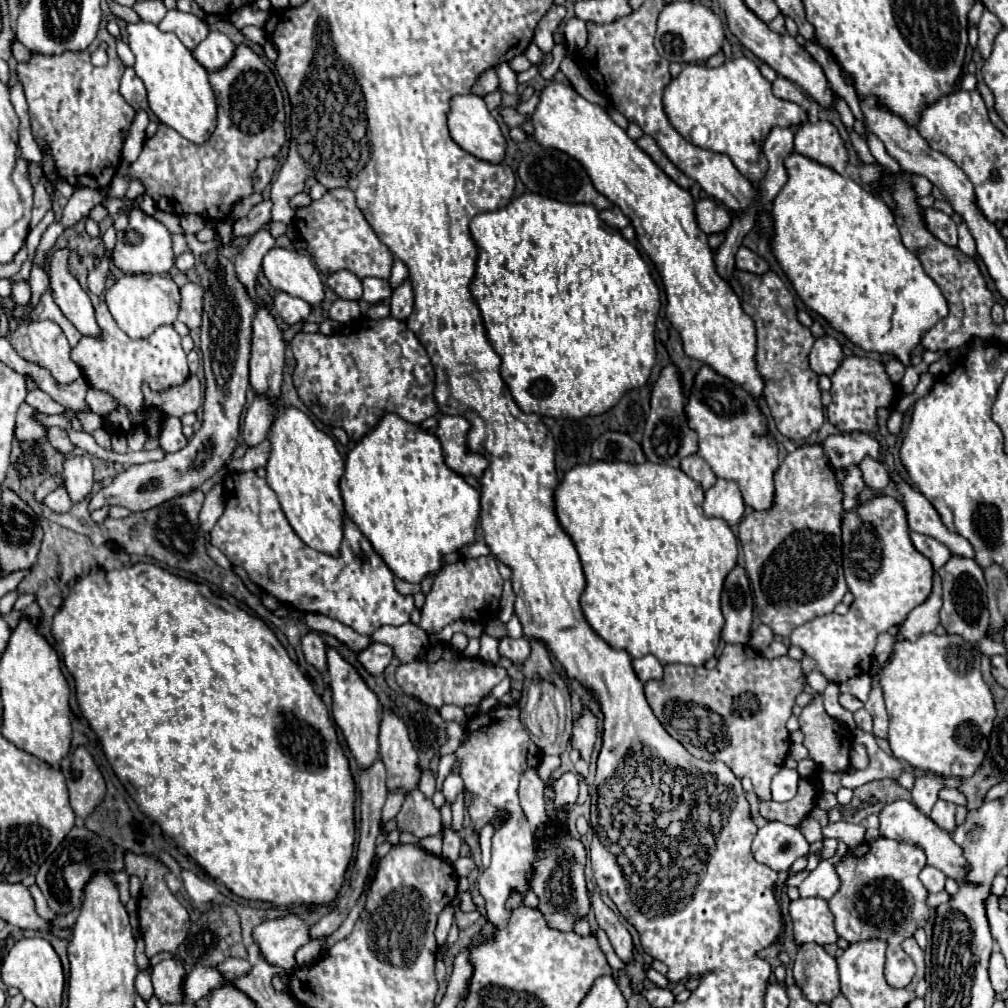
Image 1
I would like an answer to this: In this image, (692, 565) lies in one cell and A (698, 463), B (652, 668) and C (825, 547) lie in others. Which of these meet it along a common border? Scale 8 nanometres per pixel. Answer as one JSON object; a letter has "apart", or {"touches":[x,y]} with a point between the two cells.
{"A":{"touches":[692,478]},"B":{"touches":[651,654]},"C":{"touches":[737,538]}}

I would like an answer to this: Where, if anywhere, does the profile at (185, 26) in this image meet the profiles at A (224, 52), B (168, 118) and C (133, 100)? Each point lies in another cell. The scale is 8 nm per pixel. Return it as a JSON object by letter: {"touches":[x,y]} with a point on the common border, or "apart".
{"A":{"touches":[201,41]},"B":{"touches":[176,37]},"C":"apart"}

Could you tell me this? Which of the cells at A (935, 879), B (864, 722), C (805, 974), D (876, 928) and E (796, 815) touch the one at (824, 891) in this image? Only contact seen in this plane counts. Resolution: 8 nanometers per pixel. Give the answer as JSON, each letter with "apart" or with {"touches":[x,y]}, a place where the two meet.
{"A":"apart","B":"apart","C":"apart","D":{"touches":[838,877]},"E":"apart"}

